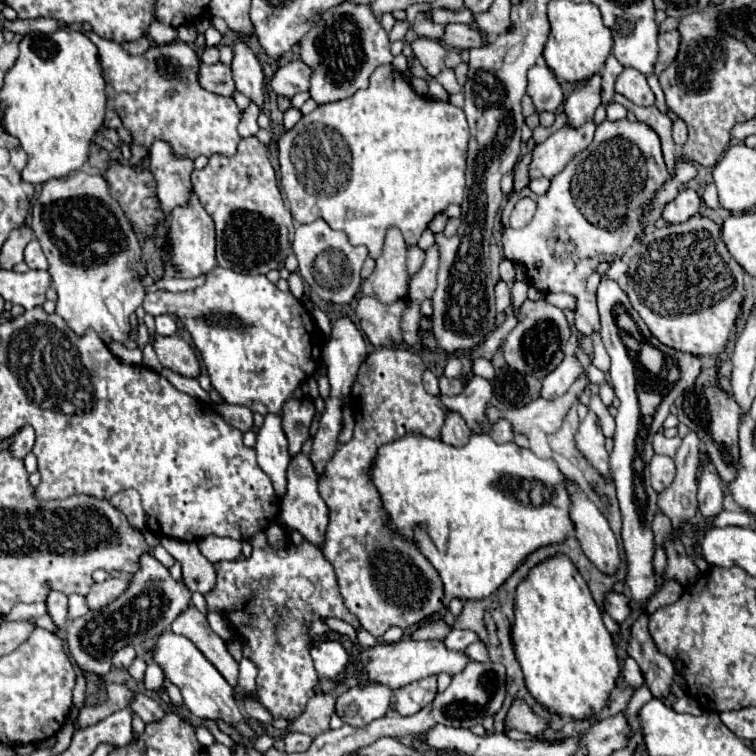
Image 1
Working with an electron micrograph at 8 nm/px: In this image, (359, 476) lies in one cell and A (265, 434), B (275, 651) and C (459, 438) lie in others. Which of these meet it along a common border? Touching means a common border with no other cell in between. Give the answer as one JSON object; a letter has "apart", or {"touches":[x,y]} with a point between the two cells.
{"A":"apart","B":{"touches":[338,588]},"C":{"touches":[443,424]}}

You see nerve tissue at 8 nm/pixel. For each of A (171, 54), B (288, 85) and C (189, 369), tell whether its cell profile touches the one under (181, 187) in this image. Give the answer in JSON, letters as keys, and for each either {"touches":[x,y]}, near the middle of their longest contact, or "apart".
{"A":{"touches":[170,148]},"B":"apart","C":"apart"}

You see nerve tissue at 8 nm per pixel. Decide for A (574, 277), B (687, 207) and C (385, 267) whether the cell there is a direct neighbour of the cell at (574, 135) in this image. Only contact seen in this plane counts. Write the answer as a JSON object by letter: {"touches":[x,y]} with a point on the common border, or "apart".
{"A":{"touches":[577,154]},"B":"apart","C":"apart"}

